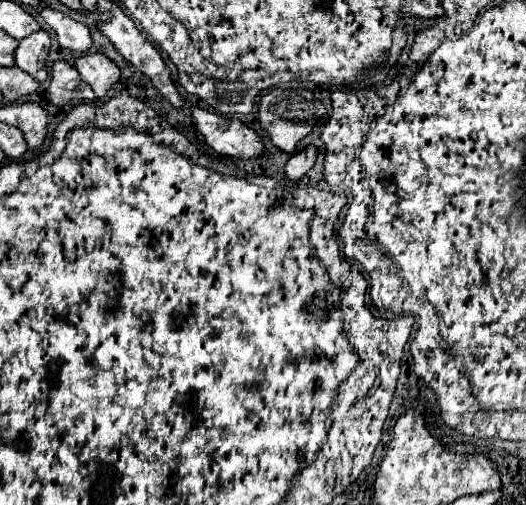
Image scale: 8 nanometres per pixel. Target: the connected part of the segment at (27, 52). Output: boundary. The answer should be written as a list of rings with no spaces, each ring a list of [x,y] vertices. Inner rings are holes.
[[[40,31],[40,33],[32,33],[30,37],[22,39],[18,49],[16,49],[16,65],[26,71],[28,75],[32,75],[38,81],[46,81],[48,77],[48,69],[46,69],[46,61],[48,61],[48,53],[50,53],[50,33],[48,31]]]

